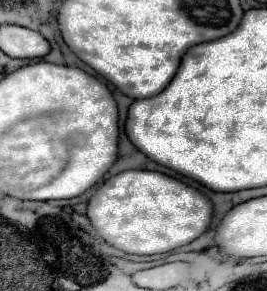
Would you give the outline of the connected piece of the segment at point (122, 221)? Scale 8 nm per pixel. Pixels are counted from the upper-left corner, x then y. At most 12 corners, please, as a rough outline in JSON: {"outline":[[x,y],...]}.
{"outline":[[159,171],[89,199],[113,247],[155,255],[201,237],[211,201]]}

